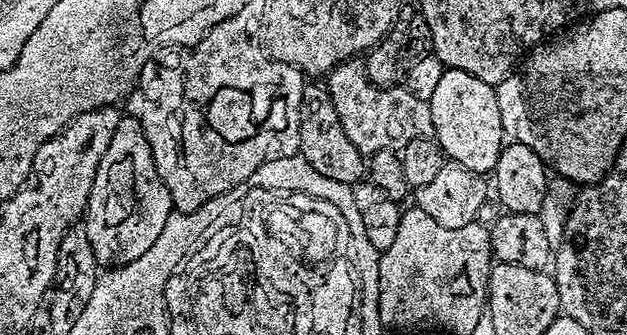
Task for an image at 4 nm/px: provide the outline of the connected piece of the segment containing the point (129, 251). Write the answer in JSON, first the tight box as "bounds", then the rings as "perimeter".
{"bounds":[82,115,173,266],"perimeter":[[[121,115],[114,130],[114,138],[110,138],[110,146],[106,146],[106,154],[102,154],[98,162],[94,186],[90,190],[90,198],[82,217],[84,237],[88,240],[97,265],[119,266],[134,262],[134,258],[140,258],[154,244],[154,238],[158,238],[173,211],[172,199],[162,178],[158,178],[158,170],[150,154],[150,144],[146,142],[139,119],[135,115]]]}

